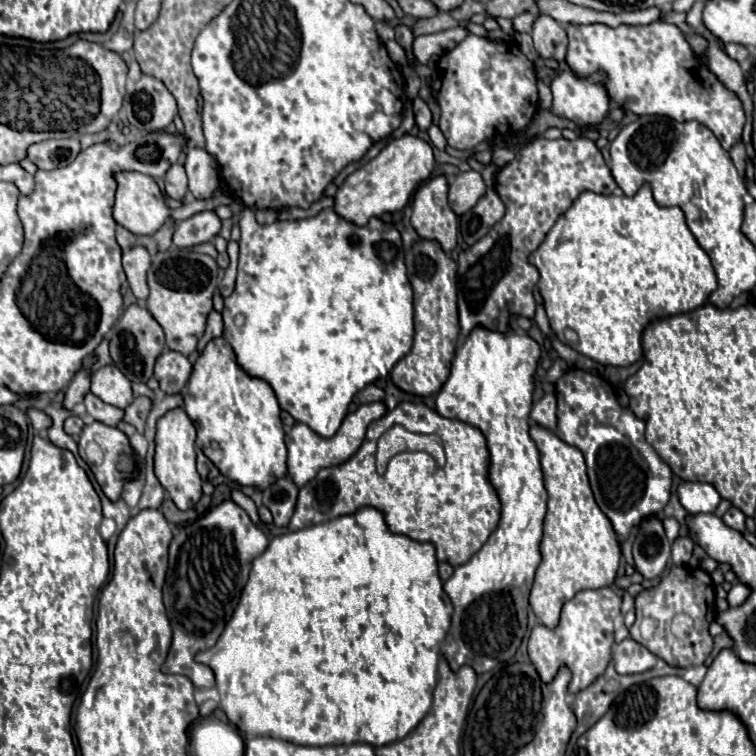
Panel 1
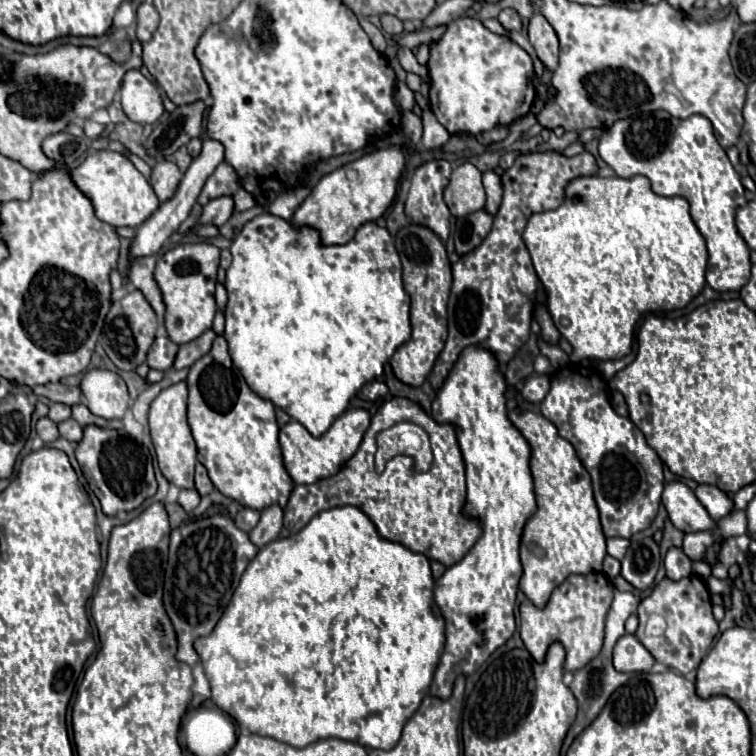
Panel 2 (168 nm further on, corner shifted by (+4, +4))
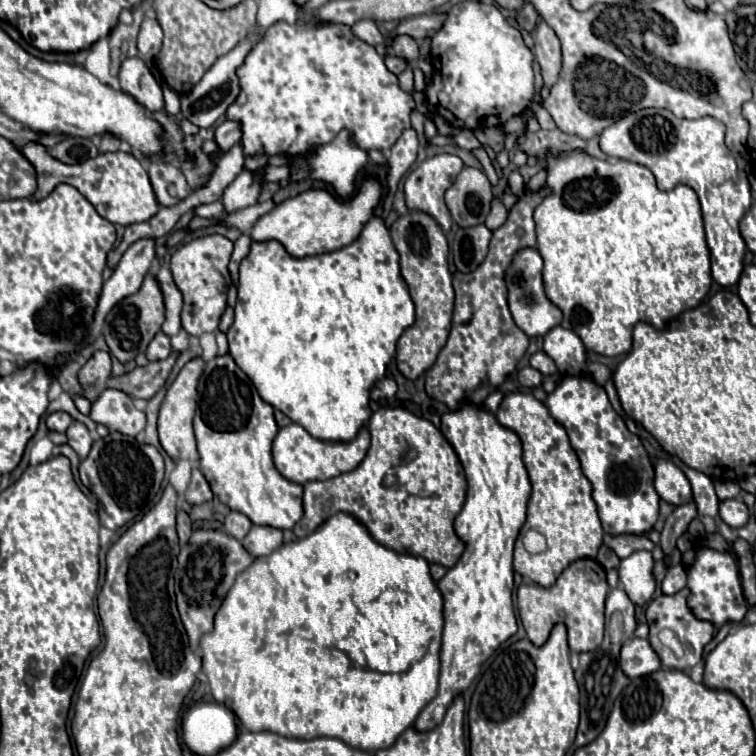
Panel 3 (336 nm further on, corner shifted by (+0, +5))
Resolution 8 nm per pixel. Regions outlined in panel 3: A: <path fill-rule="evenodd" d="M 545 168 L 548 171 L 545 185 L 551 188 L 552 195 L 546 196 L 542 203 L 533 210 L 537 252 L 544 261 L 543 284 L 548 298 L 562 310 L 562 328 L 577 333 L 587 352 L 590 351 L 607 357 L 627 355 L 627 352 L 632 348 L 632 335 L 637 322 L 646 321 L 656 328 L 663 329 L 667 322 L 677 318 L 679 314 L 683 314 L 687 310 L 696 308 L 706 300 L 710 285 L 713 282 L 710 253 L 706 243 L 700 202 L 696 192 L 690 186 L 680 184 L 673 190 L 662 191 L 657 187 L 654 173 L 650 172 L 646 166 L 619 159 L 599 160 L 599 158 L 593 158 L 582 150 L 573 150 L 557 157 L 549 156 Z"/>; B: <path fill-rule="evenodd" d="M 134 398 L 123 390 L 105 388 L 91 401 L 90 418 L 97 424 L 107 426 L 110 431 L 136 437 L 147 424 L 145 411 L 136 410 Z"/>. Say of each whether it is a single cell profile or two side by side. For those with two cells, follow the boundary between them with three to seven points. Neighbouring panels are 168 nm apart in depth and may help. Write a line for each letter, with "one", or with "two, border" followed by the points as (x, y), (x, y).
A: one
B: one

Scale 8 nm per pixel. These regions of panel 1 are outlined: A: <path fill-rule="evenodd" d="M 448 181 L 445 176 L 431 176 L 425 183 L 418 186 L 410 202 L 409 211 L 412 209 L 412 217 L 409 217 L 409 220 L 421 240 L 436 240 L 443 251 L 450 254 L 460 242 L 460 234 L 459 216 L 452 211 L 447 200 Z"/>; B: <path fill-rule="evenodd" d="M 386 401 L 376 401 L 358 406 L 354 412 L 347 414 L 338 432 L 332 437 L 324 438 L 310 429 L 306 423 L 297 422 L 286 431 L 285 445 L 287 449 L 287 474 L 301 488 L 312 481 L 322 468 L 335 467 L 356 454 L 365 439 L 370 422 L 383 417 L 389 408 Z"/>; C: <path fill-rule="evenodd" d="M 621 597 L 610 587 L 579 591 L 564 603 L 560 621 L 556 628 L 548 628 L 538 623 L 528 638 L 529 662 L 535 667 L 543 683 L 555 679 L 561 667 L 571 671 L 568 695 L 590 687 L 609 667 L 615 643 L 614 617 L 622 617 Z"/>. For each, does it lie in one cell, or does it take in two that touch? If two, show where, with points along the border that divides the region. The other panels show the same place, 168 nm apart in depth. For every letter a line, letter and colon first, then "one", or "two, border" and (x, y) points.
A: one
B: one
C: one

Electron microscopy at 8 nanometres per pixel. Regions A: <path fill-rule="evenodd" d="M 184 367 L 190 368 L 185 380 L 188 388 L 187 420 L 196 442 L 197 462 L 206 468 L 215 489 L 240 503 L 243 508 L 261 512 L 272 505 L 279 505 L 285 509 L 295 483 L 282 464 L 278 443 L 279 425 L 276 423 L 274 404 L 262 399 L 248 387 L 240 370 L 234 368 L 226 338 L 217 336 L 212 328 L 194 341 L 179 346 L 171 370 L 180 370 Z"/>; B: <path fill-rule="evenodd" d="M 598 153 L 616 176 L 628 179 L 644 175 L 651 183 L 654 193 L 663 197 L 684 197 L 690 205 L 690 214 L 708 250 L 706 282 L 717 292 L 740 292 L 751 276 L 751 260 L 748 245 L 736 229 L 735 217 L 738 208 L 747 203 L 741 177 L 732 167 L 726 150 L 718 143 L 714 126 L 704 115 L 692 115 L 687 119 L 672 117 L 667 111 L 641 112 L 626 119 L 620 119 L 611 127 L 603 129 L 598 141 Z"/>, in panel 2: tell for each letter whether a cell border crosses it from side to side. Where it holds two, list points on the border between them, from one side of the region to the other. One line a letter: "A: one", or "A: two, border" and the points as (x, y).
A: two, border (217, 336), (212, 341), (210, 348), (190, 367)
B: one

